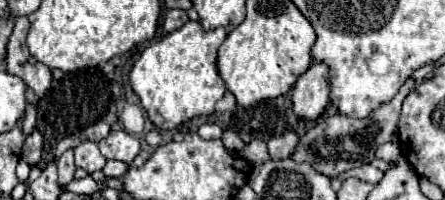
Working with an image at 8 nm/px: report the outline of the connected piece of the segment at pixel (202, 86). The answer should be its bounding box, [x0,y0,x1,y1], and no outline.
[130,22,226,130]

